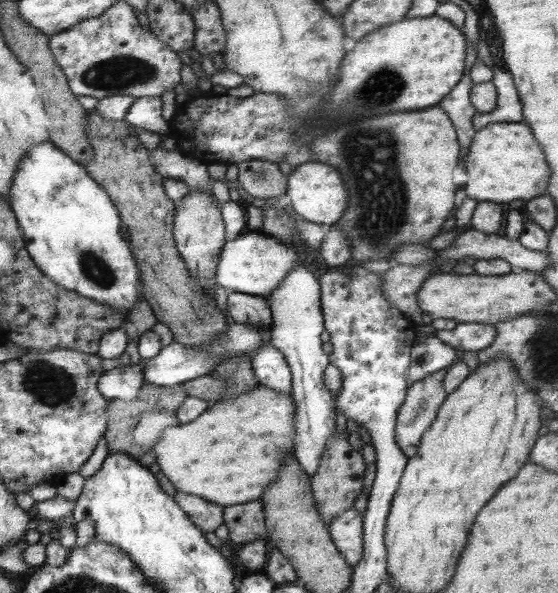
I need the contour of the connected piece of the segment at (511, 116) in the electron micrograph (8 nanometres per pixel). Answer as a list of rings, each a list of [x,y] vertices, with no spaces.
[[[495,65],[491,71],[491,82],[497,93],[496,106],[488,113],[475,112],[472,116],[472,125],[476,131],[489,123],[518,123],[522,119],[522,107],[512,83],[512,76]]]

